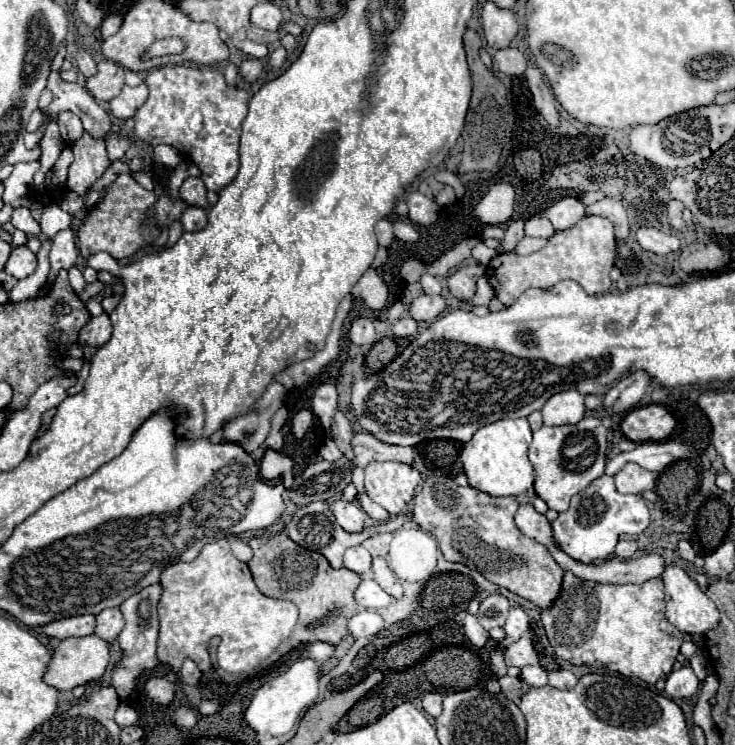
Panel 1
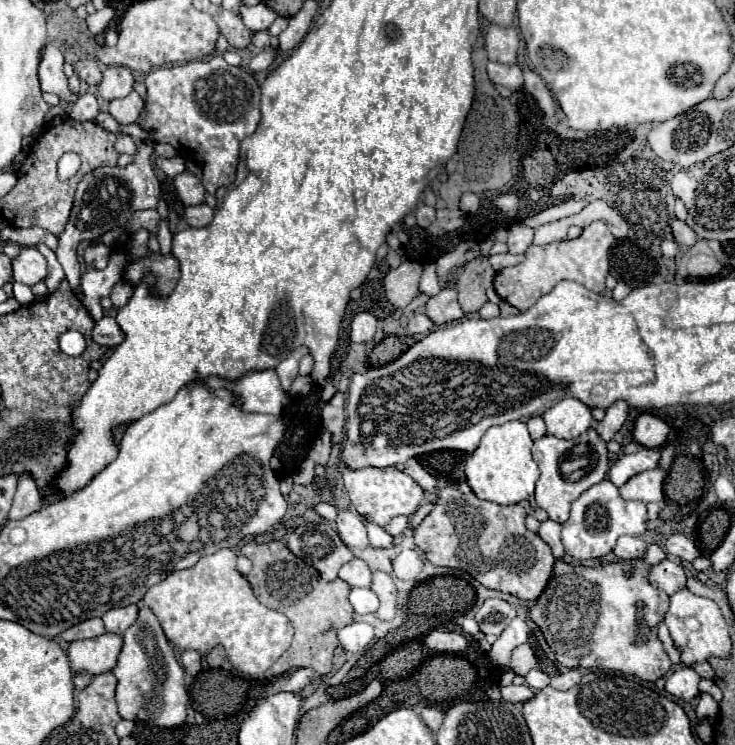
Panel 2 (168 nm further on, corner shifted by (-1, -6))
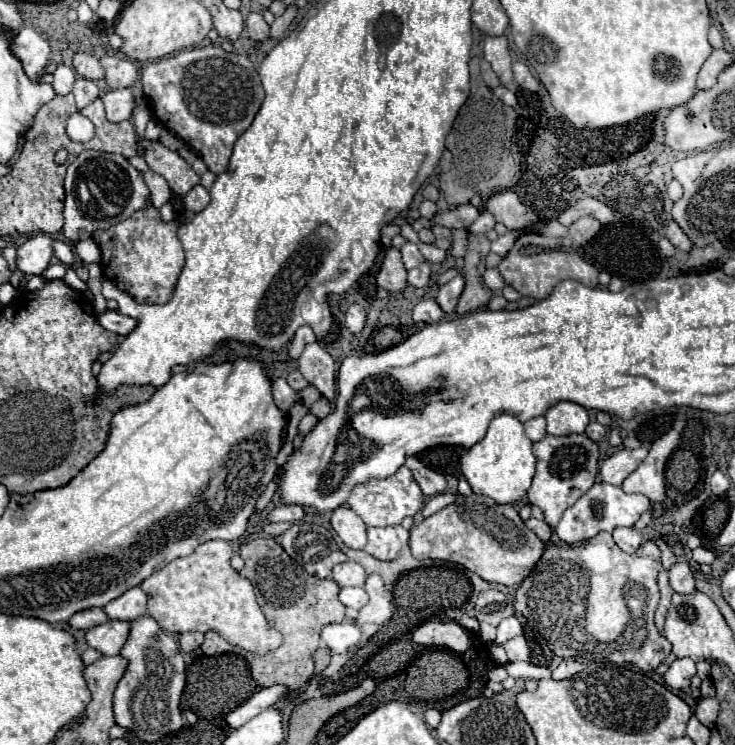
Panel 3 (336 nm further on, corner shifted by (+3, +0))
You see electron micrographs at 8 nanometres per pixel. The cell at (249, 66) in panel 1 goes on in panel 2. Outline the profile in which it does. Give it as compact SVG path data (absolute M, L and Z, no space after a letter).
M270 48L270 50L264 50L264 52L256 54L256 56L254 56L252 60L250 60L248 68L250 68L250 72L260 72L260 70L268 70L268 66L272 64L272 60L274 60L274 48Z

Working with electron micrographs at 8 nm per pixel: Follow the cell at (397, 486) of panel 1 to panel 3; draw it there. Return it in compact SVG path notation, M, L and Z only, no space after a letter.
M400 466L396 474L392 474L386 480L370 480L368 484L360 484L352 490L352 496L348 498L347 504L364 520L366 526L390 526L400 524L406 516L414 516L420 512L424 494L414 480L412 472L406 466Z

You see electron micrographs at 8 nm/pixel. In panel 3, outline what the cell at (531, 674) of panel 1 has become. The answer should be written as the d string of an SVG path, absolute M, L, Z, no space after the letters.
M514 662L506 664L506 670L512 678L524 678L524 680L542 680L551 678L549 667L534 666L530 662Z

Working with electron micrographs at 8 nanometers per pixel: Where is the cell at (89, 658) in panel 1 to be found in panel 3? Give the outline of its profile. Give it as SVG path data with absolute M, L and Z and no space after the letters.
M108 620L86 632L88 646L100 650L104 656L116 656L130 636L130 622Z

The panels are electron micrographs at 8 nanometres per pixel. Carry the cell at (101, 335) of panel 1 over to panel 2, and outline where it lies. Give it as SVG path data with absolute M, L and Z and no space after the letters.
M104 316L102 320L98 320L94 330L92 330L92 340L96 344L106 346L106 348L118 346L122 342L122 338L124 338L124 334L112 316Z

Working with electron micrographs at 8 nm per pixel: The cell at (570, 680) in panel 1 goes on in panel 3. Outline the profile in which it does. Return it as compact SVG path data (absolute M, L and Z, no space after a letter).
M562 660L562 662L552 670L552 678L554 678L554 680L572 678L572 676L578 674L582 668L584 668L584 664L578 662L578 660Z

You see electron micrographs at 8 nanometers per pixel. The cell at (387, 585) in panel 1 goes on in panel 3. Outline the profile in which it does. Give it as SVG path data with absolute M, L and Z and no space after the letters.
M370 574L366 578L366 586L364 588L368 592L370 600L358 612L358 616L356 616L354 622L358 626L362 626L362 624L384 624L386 620L390 620L392 618L392 610L394 610L394 602L388 596L382 578L378 574Z

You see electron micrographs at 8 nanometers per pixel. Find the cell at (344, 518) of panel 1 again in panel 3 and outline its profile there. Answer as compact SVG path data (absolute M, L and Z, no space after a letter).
M340 506L332 512L330 518L332 528L340 536L340 540L352 548L352 550L362 550L366 546L366 524L358 514L354 514L348 506Z

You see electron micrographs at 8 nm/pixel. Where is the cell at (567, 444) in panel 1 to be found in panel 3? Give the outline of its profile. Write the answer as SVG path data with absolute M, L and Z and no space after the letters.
M570 434L570 436L546 436L544 440L534 444L536 456L536 474L532 478L531 486L527 492L529 504L542 508L546 514L546 522L554 528L564 510L570 508L590 486L596 482L598 474L598 444L592 442L584 434Z

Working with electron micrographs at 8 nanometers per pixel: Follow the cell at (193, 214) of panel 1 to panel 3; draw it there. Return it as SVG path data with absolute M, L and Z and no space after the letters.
M202 184L194 186L184 196L184 206L186 206L186 210L192 210L192 212L202 212L208 206L208 202L210 202L210 194L208 194L208 190Z

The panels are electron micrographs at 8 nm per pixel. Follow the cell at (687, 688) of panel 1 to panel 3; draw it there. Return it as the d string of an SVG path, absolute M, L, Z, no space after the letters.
M676 658L664 674L664 680L670 688L682 690L690 686L690 678L696 674L696 664L690 658Z

